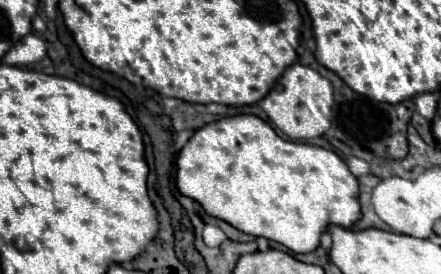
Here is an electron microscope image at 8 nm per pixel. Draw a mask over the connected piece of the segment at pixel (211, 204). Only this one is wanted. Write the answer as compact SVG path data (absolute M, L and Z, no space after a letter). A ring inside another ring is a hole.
M256 115L222 117L208 123L182 147L176 165L176 185L180 193L196 199L208 215L224 219L248 235L282 243L294 253L310 253L318 249L320 237L330 225L352 227L362 217L358 179L350 173L340 155L316 145L284 141L266 121Z

